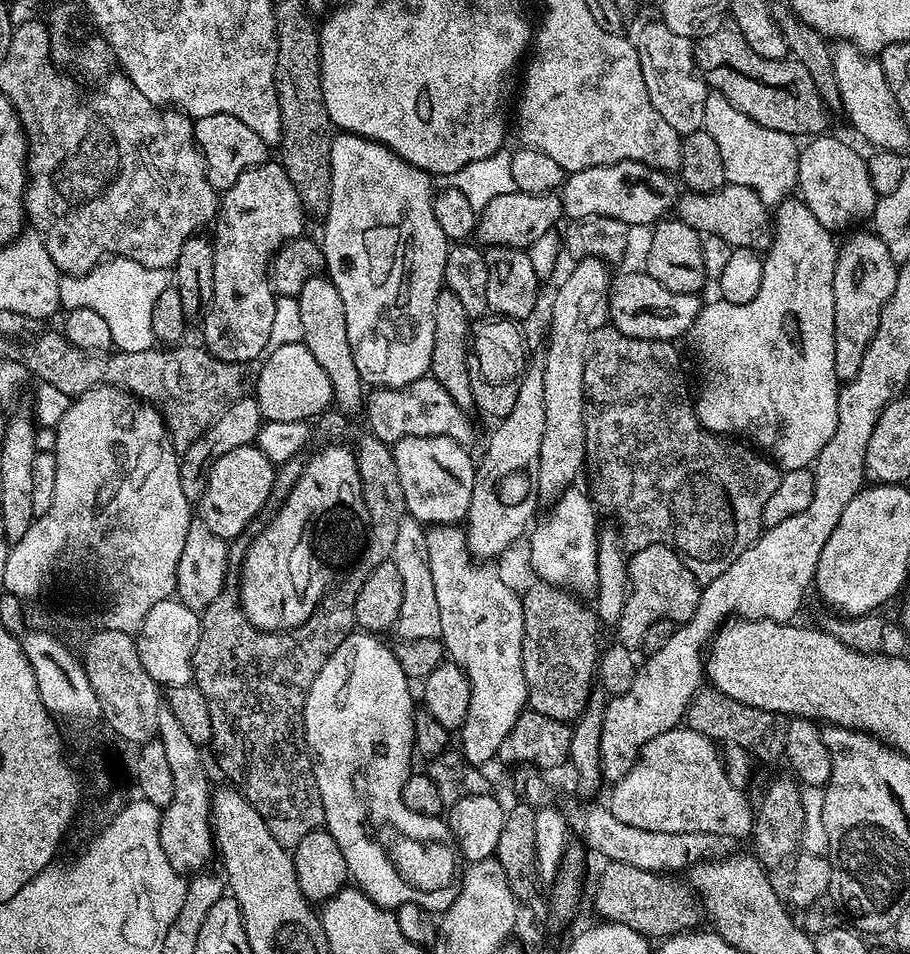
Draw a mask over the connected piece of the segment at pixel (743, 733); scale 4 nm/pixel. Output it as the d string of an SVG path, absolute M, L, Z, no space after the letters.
M711 686L701 687L700 691L692 697L686 713L687 727L698 730L698 734L706 734L710 739L727 744L737 744L748 751L757 761L780 760L784 754L784 729L785 721L775 712L767 712L754 706L746 706L726 694L722 694L717 688Z

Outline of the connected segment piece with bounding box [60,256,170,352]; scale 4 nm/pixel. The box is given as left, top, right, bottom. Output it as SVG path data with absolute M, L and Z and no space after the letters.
M126 256L109 258L83 276L61 275L60 307L64 310L95 310L110 325L113 347L121 352L142 352L155 345L151 326L154 298L170 287L170 276L163 268L147 268Z

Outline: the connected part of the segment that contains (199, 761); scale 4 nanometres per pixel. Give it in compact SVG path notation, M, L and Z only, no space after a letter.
M166 706L158 714L157 737L164 749L170 765L170 774L174 774L174 798L163 808L160 814L160 841L170 866L182 874L196 874L205 867L208 855L214 852L214 833L210 823L210 787L208 772L204 769L204 760L200 757L201 745L190 742L190 734L182 730L178 718Z

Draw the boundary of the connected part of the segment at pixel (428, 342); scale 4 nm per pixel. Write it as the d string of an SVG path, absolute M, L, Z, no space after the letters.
M341 131L333 139L330 150L330 174L332 185L330 186L330 206L322 217L324 223L324 266L326 275L332 285L342 294L342 306L346 306L346 338L350 338L350 346L354 354L354 366L358 366L358 374L365 385L372 388L404 388L413 384L418 378L429 375L432 367L432 355L434 354L434 302L438 294L444 288L444 271L446 270L446 254L450 247L450 241L442 229L438 227L438 221L434 219L434 180L427 172L423 172L418 166L406 162L398 154L394 154L384 144L376 140L367 140L364 136L355 136L352 132Z

